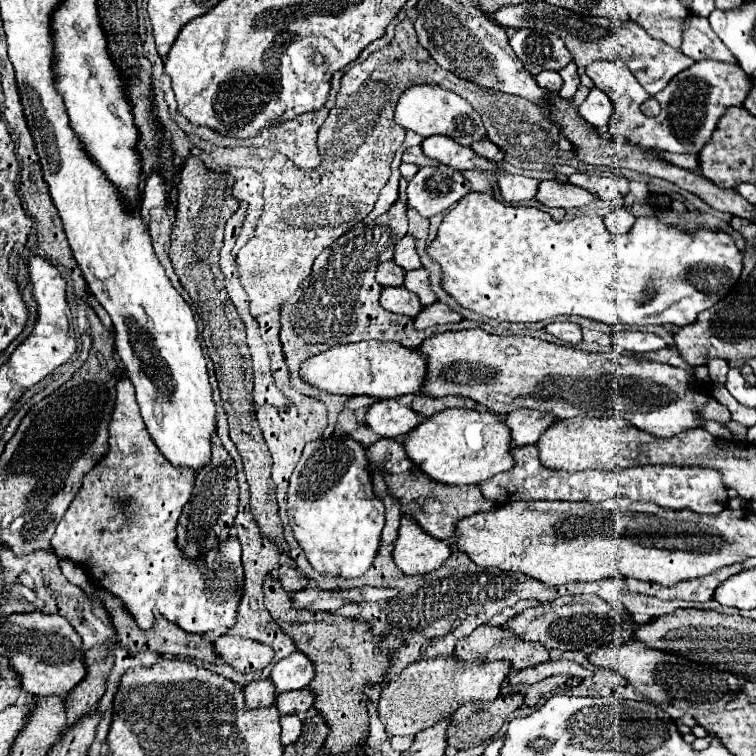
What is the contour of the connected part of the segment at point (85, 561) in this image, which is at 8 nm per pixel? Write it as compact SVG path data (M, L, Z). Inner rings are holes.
M121 378L117 382L117 408L113 412L113 424L109 426L109 434L111 434L111 438L109 438L109 454L101 460L101 464L97 464L97 468L93 468L93 472L89 472L89 476L85 476L81 490L73 498L69 510L63 516L63 520L57 524L57 530L55 530L53 538L51 538L51 550L55 552L55 556L59 560L71 560L73 564L83 566L97 586L103 586L107 592L111 592L115 598L119 598L121 606L135 618L135 622L137 622L137 626L141 630L153 628L155 612L159 612L165 620L175 622L179 628L183 628L185 632L191 632L191 634L205 634L205 632L211 632L211 630L217 630L217 628L231 628L237 622L237 608L239 608L239 602L241 602L241 596L243 596L243 584L245 584L245 574L243 574L243 564L241 564L241 544L239 544L237 536L229 536L229 538L221 540L217 548L211 548L211 552L205 552L197 560L185 558L181 554L181 550L177 548L177 542L175 542L177 540L175 528L177 528L177 520L181 516L181 510L183 510L183 506L189 500L189 492L193 490L195 474L193 474L191 468L175 468L159 452L159 448L153 444L153 440L151 440L151 436L149 436L149 432L147 432L147 428L143 424L143 418L139 414L139 406L135 402L135 388L133 388L133 384L127 378Z

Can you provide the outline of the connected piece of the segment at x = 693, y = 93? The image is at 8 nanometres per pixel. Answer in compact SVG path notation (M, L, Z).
M699 60L687 70L679 72L667 88L663 88L653 98L661 104L661 114L655 118L647 118L641 114L639 106L651 98L625 64L621 62L593 62L587 66L587 76L595 82L599 90L603 90L613 102L613 116L609 122L609 130L615 136L621 136L633 144L651 150L667 150L681 154L699 154L701 148L709 142L711 134L717 128L719 118L725 114L729 106L743 106L747 92L753 88L753 78L745 76L739 64L725 64L717 60Z

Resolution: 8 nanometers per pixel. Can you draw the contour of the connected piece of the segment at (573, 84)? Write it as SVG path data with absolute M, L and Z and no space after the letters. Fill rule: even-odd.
M569 64L569 68L563 68L561 72L561 78L563 78L563 88L559 92L559 96L563 100L573 100L577 88L579 88L579 74L577 74L577 66L575 64Z

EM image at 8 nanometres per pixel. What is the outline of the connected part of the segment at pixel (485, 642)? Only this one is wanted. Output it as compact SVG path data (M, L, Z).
M479 626L477 630L473 630L469 636L461 638L455 646L455 656L463 662L469 662L469 660L477 660L477 658L485 658L485 660L511 660L513 668L519 670L519 668L527 668L527 666L533 666L533 664L539 664L539 662L545 662L551 658L551 652L541 646L541 642L525 642L521 640L517 634L513 634L511 630L507 628L501 628L501 626Z

